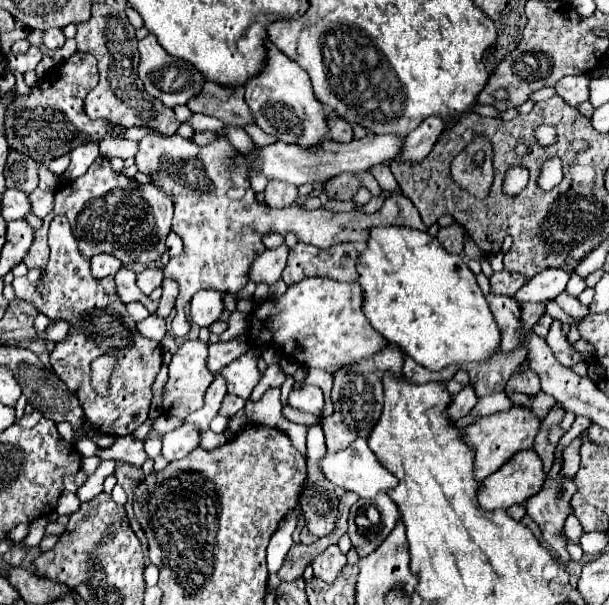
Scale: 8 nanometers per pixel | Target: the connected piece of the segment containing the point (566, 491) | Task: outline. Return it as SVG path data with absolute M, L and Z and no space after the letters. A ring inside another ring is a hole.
M563 470L553 478L553 482L545 484L539 494L527 500L527 514L537 522L541 528L543 540L559 554L561 562L567 562L565 538L561 538L561 530L565 518L571 514L571 498L577 492L573 478L565 478Z

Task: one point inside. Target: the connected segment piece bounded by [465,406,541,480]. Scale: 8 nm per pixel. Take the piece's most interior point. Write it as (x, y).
(496, 438)

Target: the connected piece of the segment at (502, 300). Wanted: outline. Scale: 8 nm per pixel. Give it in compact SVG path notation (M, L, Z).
M487 294L485 300L491 308L491 314L495 316L495 324L499 324L501 332L499 348L503 352L511 352L515 346L521 344L521 336L517 332L521 320L519 302L511 296L497 296L497 294Z

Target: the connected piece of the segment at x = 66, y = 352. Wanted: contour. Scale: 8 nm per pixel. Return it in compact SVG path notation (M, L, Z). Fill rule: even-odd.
M55 216L49 227L50 256L43 278L35 284L29 284L27 278L15 278L13 288L19 300L33 304L49 320L65 320L71 324L65 342L57 342L51 352L51 368L81 400L85 420L93 430L111 436L125 436L147 420L151 384L161 368L163 348L159 342L147 340L139 334L135 320L115 292L114 278L99 280L91 276L89 260L79 252L72 234L67 218ZM103 354L111 354L117 360L107 396L97 394L91 386L91 362Z

